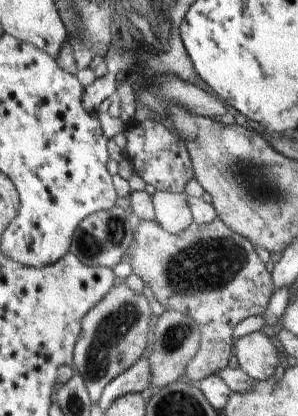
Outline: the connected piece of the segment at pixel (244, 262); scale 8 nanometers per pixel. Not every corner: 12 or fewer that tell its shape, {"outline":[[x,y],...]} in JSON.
{"outline":[[218,218],[140,220],[125,255],[165,311],[198,323],[189,382],[229,366],[271,267]]}

